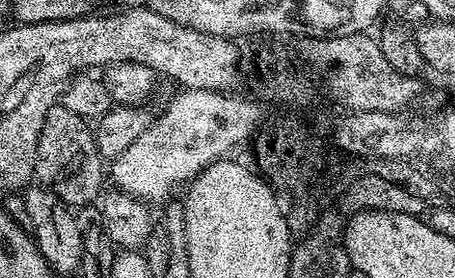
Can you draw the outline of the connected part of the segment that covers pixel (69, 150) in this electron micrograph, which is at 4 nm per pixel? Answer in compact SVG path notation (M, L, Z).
M57 103L46 113L36 150L37 155L44 155L44 159L48 159L48 175L56 179L56 196L61 199L64 195L74 195L71 206L76 209L91 204L100 187L100 175L96 170L100 167L102 156L96 146L93 130L88 125L85 118Z

